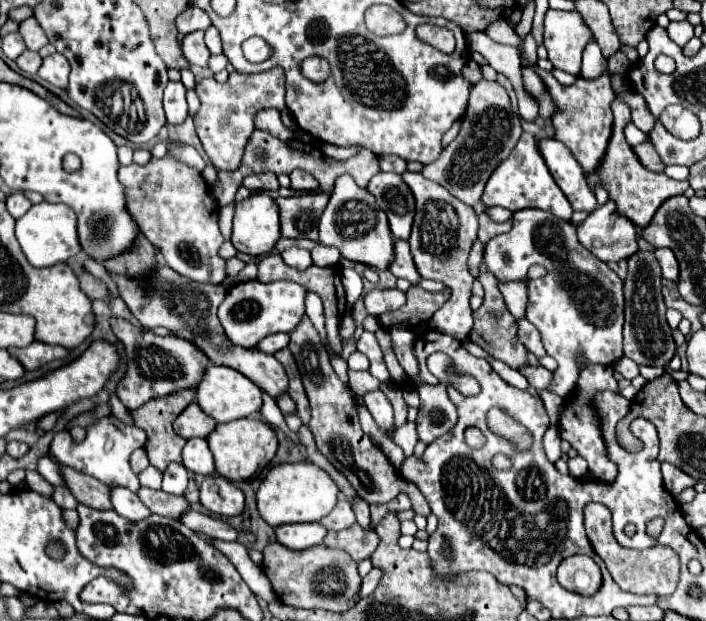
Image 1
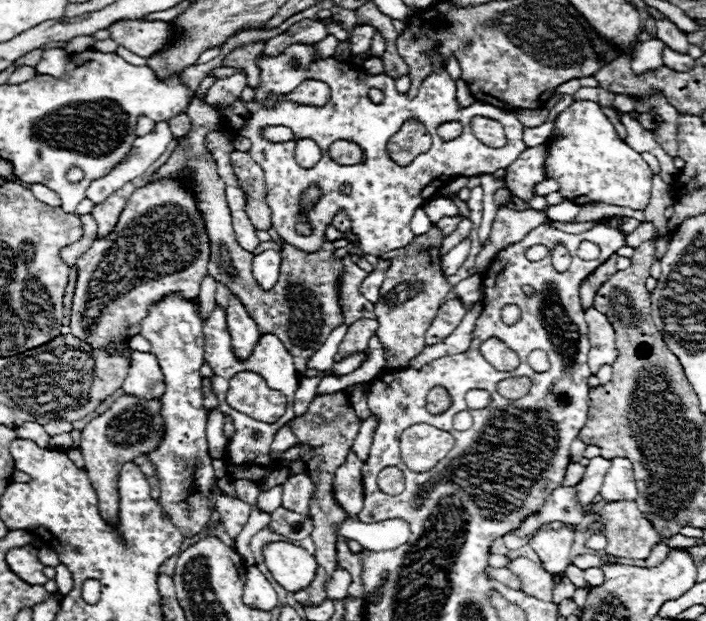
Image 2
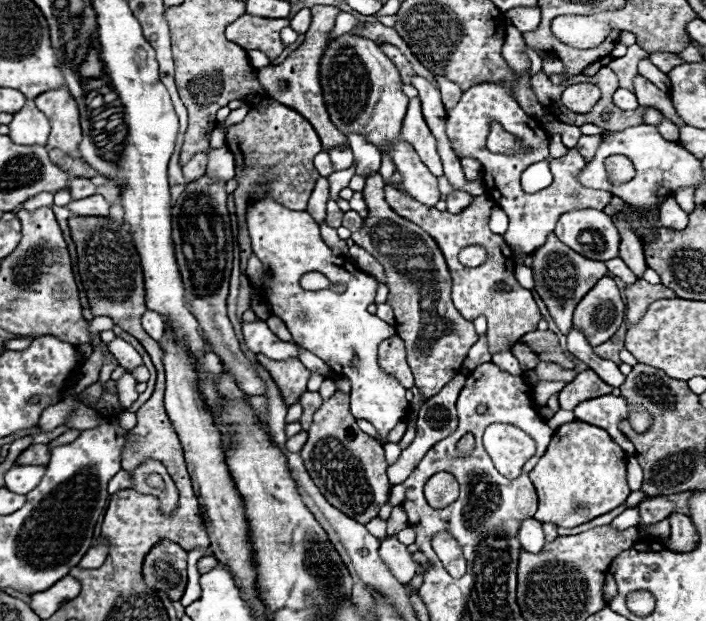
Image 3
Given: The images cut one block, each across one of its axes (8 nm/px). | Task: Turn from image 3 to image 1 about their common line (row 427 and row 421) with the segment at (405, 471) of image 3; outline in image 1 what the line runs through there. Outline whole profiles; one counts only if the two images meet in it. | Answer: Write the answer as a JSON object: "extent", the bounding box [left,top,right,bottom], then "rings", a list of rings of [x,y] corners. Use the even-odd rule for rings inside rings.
{"extent":[414,384,456,444],"rings":[[[414,384],[420,394],[420,412],[418,412],[418,438],[424,444],[448,434],[456,424],[456,406],[450,402],[442,384]]]}

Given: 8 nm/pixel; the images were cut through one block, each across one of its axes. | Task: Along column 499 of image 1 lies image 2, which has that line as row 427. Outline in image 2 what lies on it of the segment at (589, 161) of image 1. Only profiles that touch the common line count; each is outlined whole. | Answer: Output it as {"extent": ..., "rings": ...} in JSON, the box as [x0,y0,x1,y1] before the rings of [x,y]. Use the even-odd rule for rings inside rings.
{"extent":[16,422,50,448],"rings":[[[34,422],[22,424],[22,428],[16,430],[16,436],[22,440],[32,440],[40,448],[50,448],[50,436],[44,432],[44,428],[40,424],[34,424]]]}

